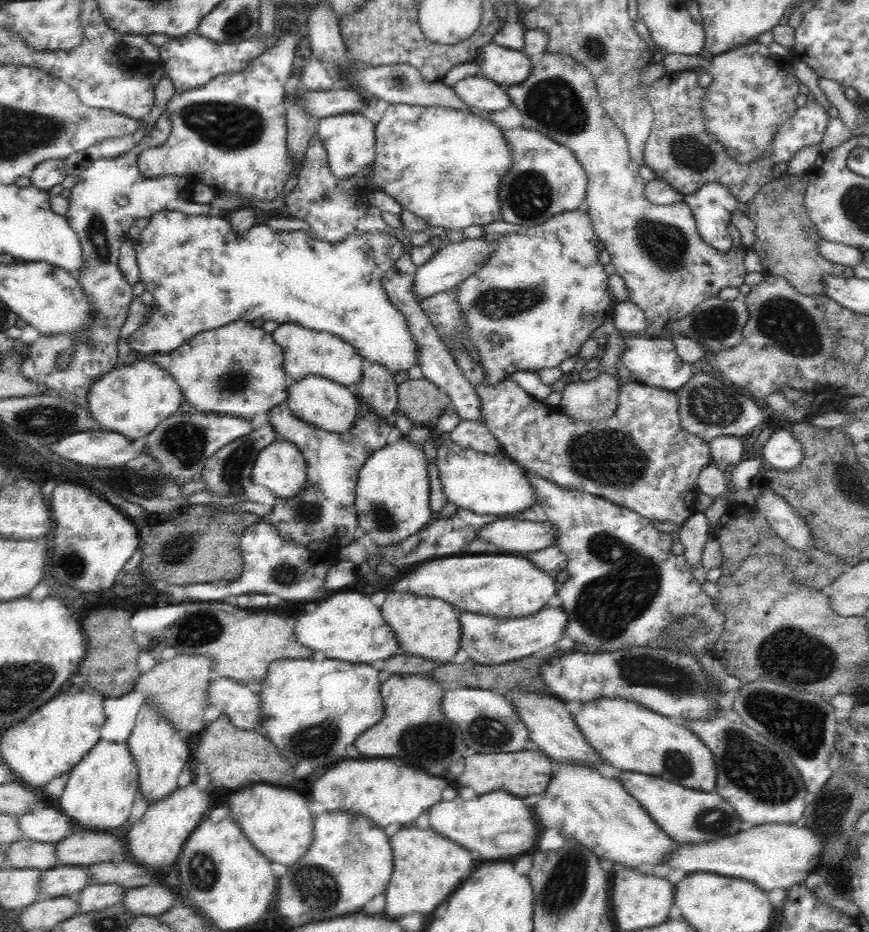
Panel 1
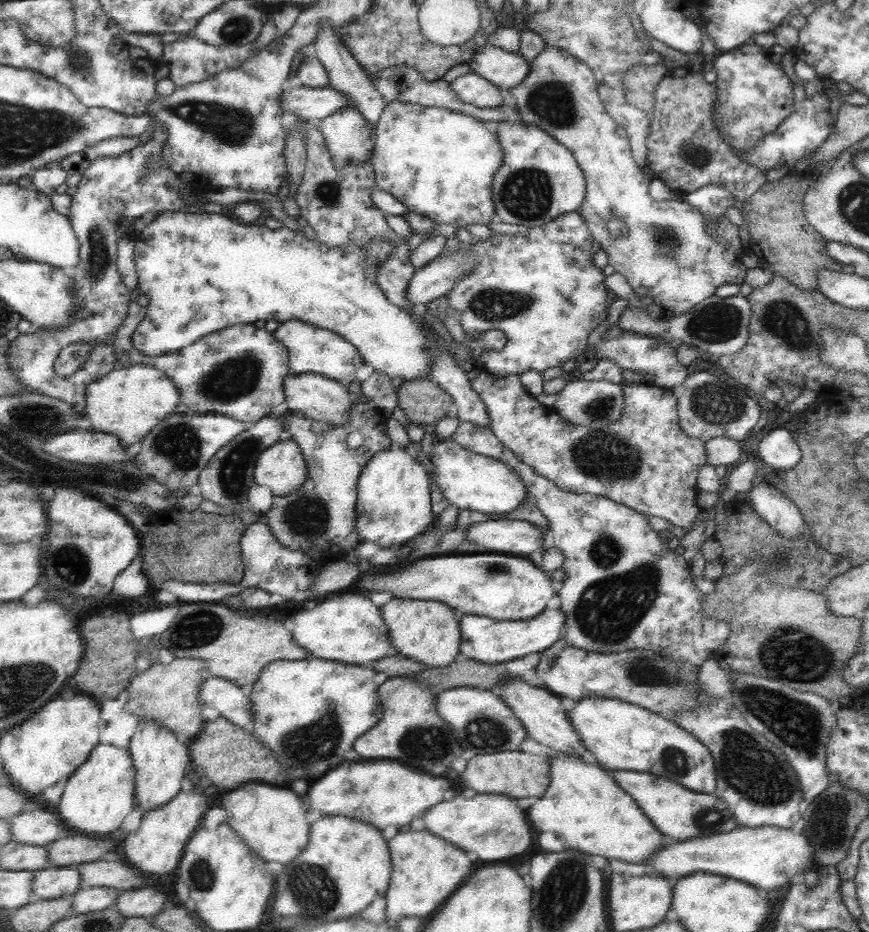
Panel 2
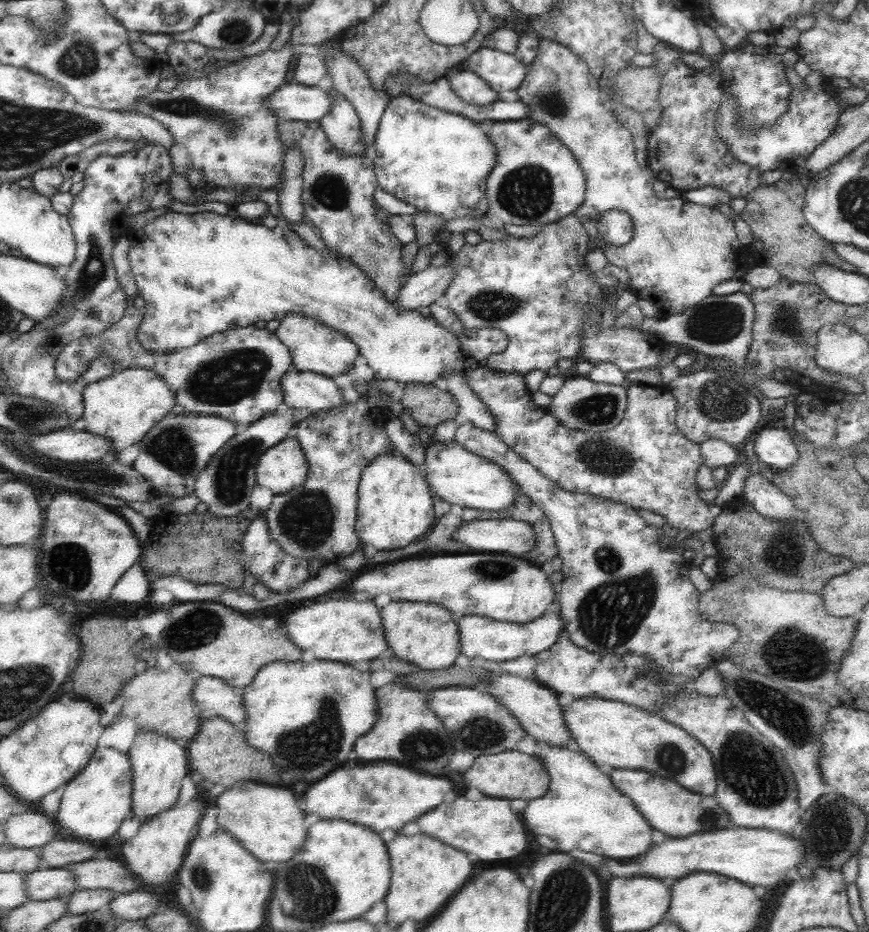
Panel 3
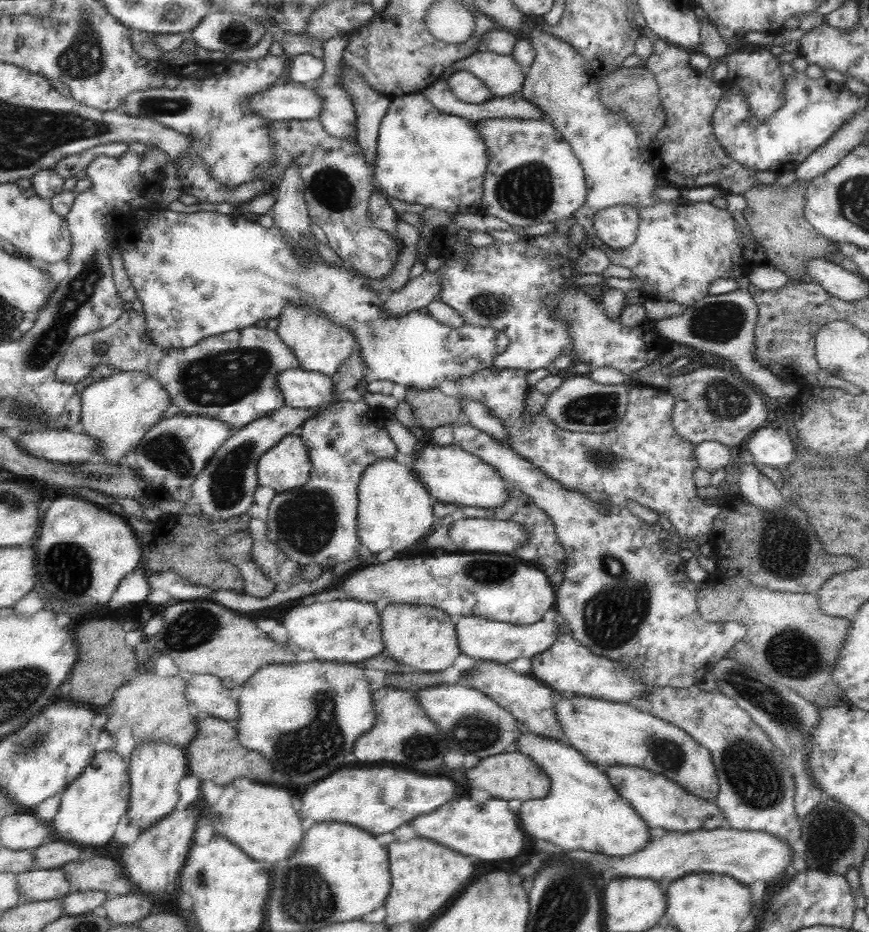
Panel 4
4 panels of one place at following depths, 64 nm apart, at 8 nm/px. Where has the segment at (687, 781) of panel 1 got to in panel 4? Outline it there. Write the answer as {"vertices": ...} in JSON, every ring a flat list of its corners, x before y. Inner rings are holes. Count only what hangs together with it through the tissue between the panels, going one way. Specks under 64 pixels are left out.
{"vertices":[[571,698,555,702,555,718,561,726,565,744,575,748,587,762,607,774,611,766,631,766,659,774,669,782,685,788,705,800,713,800,719,792,715,766,707,748,701,748,693,738,677,726,663,722,653,714,639,712,629,704,607,702,597,698]]}

